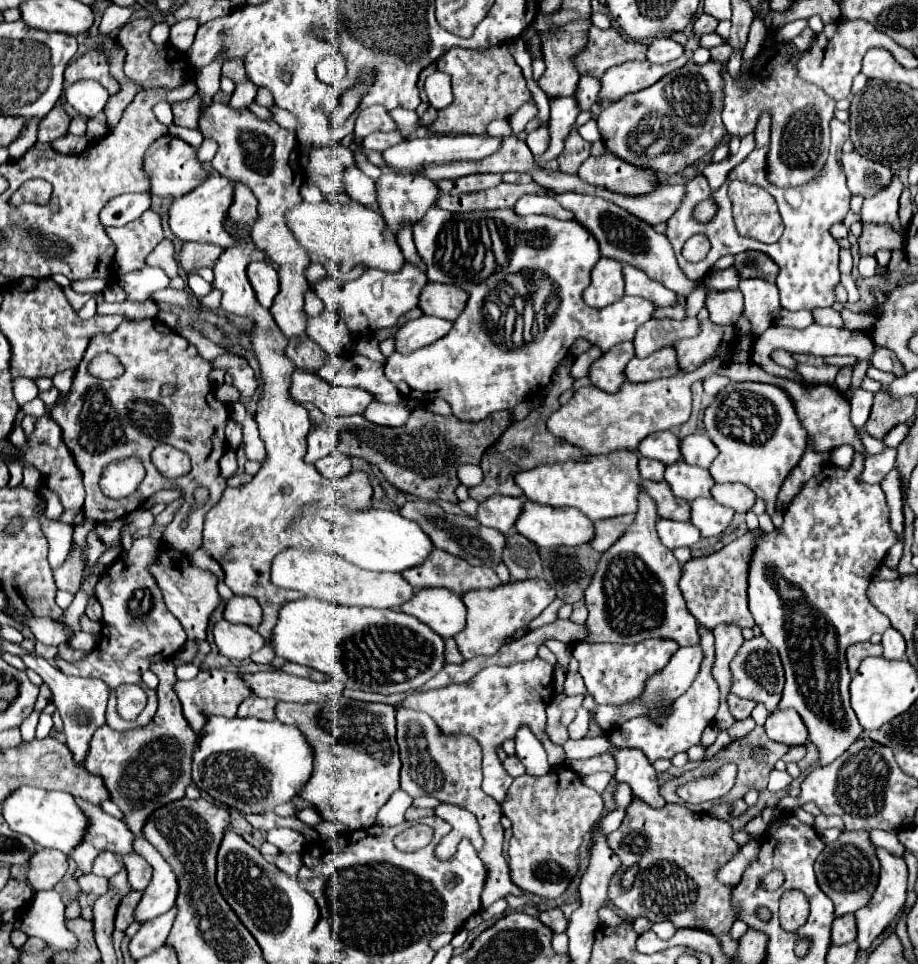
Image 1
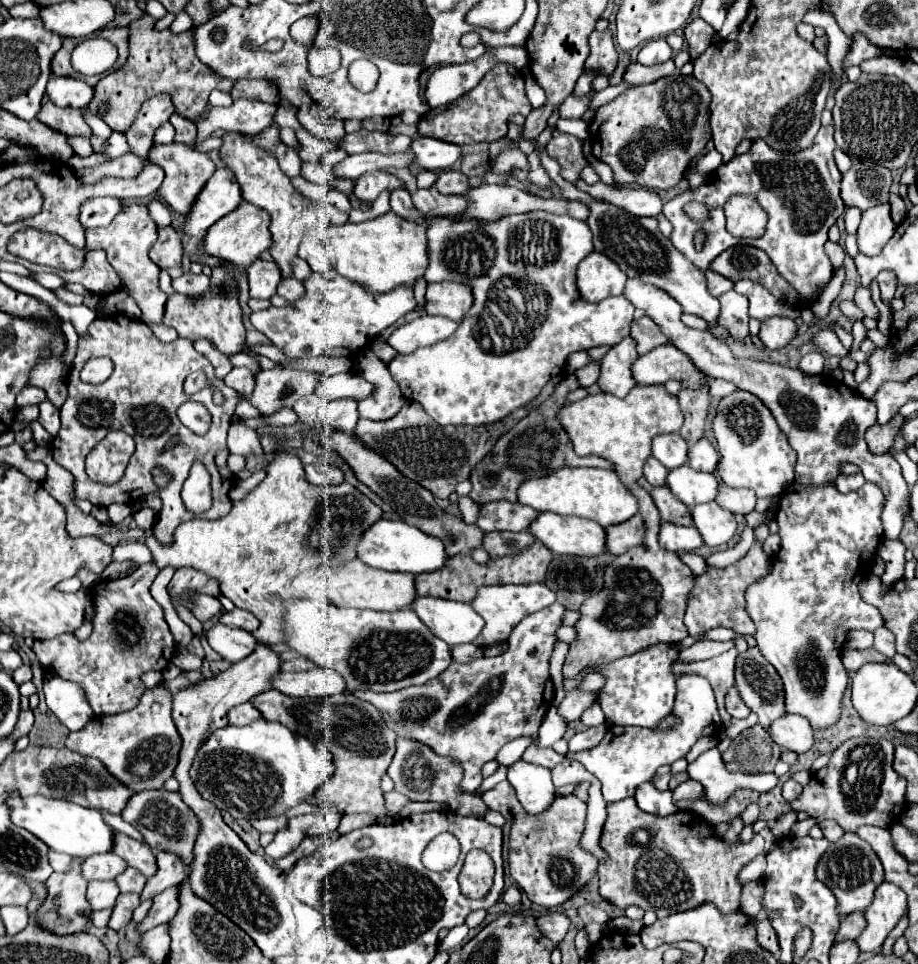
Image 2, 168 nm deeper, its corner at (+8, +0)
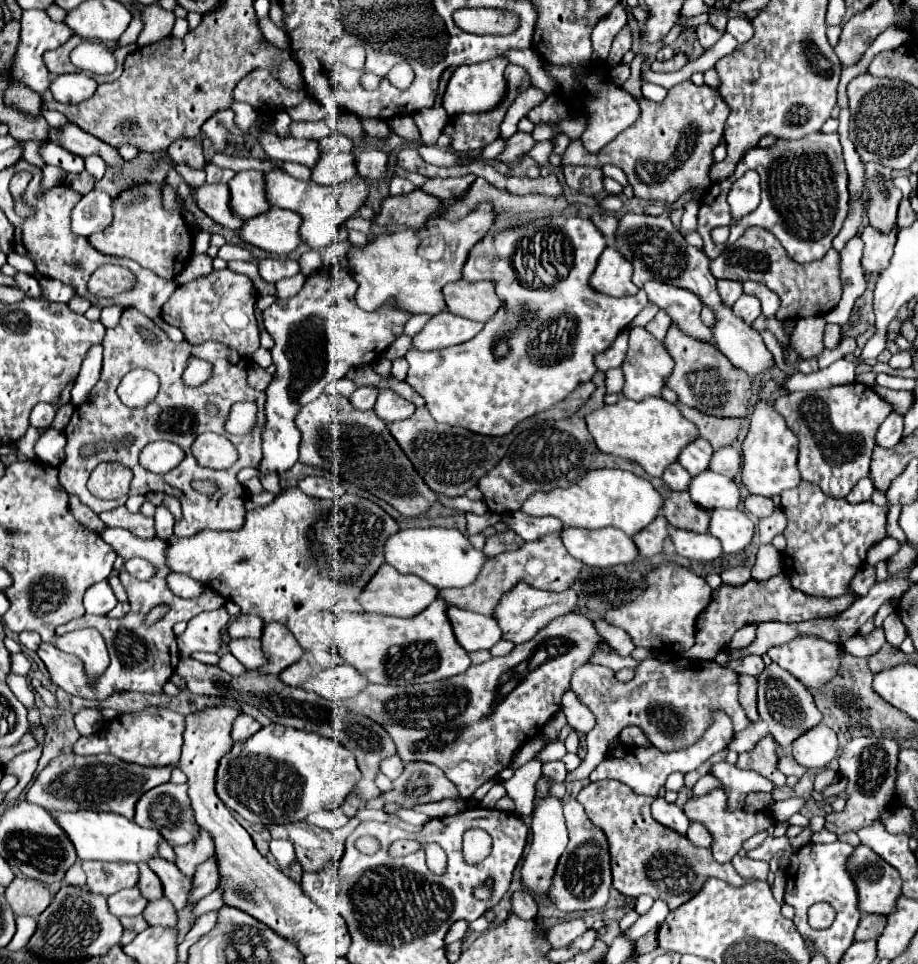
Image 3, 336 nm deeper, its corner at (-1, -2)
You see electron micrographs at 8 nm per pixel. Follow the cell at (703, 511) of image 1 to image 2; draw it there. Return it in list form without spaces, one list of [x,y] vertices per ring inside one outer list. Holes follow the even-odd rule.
[[[717,502],[699,504],[693,508],[693,522],[697,530],[701,532],[707,546],[723,546],[727,544],[735,532],[737,532],[737,520],[735,516],[721,508]]]

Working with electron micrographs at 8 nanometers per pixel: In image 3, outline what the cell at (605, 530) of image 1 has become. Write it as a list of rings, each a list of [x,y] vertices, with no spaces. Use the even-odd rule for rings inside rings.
[[[662,514],[656,516],[656,520],[652,524],[648,524],[642,532],[634,534],[634,544],[640,552],[640,556],[656,556],[662,552],[662,546],[664,546],[664,540],[668,538],[668,530],[666,530],[666,518]]]

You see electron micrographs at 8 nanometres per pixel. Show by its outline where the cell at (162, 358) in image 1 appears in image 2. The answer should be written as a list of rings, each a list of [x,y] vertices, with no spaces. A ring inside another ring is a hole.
[[[129,316],[97,318],[89,326],[89,338],[79,340],[79,350],[73,360],[71,374],[67,378],[67,388],[69,388],[69,398],[61,406],[61,430],[51,442],[51,452],[53,460],[73,474],[77,498],[89,500],[95,506],[109,506],[113,502],[133,504],[137,498],[149,492],[157,492],[163,500],[163,510],[157,516],[153,534],[157,536],[159,542],[167,544],[171,542],[171,536],[181,522],[197,518],[197,514],[185,508],[181,500],[181,486],[189,476],[193,462],[199,460],[211,474],[211,488],[213,488],[213,506],[207,512],[199,514],[199,518],[217,520],[231,510],[229,488],[235,482],[235,474],[229,472],[227,468],[229,448],[225,444],[225,438],[231,418],[235,414],[235,406],[243,400],[243,396],[227,388],[225,382],[215,376],[211,362],[193,348],[191,340],[177,338],[171,344],[163,344],[151,334],[147,324],[143,324],[141,320],[133,320]],[[95,356],[111,358],[115,366],[113,374],[103,384],[85,384],[81,382],[79,372],[85,366],[85,362]],[[195,370],[203,370],[209,382],[223,392],[225,396],[223,406],[213,404],[211,388],[203,388],[191,396],[183,392],[185,378]],[[187,400],[201,400],[207,404],[213,416],[213,424],[205,436],[197,436],[195,432],[185,428],[177,418],[177,408]],[[109,430],[125,430],[127,434],[133,436],[137,448],[131,456],[125,476],[121,478],[121,482],[117,482],[117,486],[97,486],[95,482],[89,482],[89,478],[85,478],[85,456],[109,434]],[[171,436],[177,436],[179,442],[167,452],[161,452],[165,444],[171,440]],[[153,468],[161,468],[167,470],[167,474],[171,474],[171,480],[165,488],[159,488],[153,482],[151,476]]]

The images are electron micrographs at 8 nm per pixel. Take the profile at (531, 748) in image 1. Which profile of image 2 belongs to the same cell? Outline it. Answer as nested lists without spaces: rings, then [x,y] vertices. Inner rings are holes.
[[[519,760],[513,766],[509,766],[507,782],[515,788],[517,800],[531,816],[543,814],[555,800],[555,786],[551,782],[551,772],[543,766]]]

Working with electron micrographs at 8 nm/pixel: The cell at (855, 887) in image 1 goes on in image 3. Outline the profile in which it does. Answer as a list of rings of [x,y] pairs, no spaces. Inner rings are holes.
[[[860,844],[846,862],[854,884],[858,886],[858,910],[872,914],[870,910],[894,910],[896,898],[902,894],[900,874],[886,864],[872,848]]]

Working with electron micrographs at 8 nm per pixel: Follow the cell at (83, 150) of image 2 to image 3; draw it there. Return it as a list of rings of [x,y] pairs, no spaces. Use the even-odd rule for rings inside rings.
[[[86,156],[84,158],[84,164],[86,164],[86,170],[96,178],[96,182],[104,176],[104,170],[106,170],[106,164],[100,156]]]

